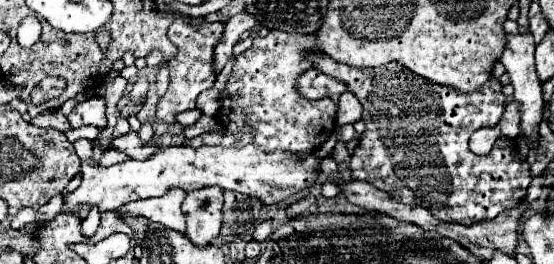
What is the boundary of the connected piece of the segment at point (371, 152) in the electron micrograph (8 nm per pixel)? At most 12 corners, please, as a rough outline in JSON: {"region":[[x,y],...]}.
{"region":[[399,62],[351,68],[365,132],[351,178],[471,226],[531,184],[513,140],[469,152],[501,84],[427,82]]}

